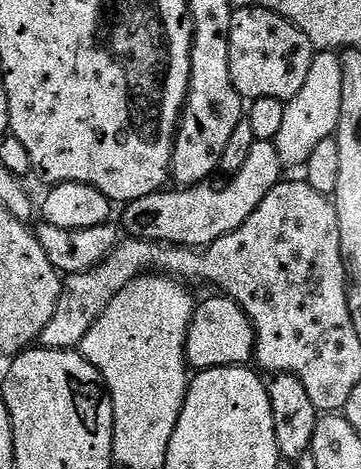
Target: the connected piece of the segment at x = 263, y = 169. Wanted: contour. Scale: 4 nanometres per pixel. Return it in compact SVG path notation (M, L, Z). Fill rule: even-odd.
M255 141L244 167L229 178L223 189L213 189L213 184L187 185L185 187L170 187L160 193L144 195L144 199L136 199L125 206L122 213L121 228L127 238L136 241L156 241L164 245L184 245L187 249L201 250L203 247L216 243L224 235L236 231L264 203L264 195L272 191L284 177L284 166L276 151L273 141Z

